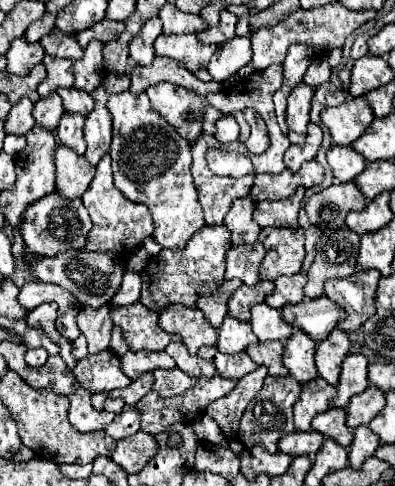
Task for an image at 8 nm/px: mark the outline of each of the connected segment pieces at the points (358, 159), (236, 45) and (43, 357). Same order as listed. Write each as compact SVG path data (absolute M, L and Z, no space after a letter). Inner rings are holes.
M331 146L327 152L327 162L339 182L351 182L365 170L363 156L347 146Z
M237 36L235 40L221 44L215 50L207 70L213 76L213 80L221 84L221 82L229 80L231 76L235 76L237 70L251 60L251 56L253 56L253 52L251 52L249 36L243 36L243 38Z
M27 350L27 364L29 366L39 368L45 362L47 362L47 352L43 352L43 350Z

